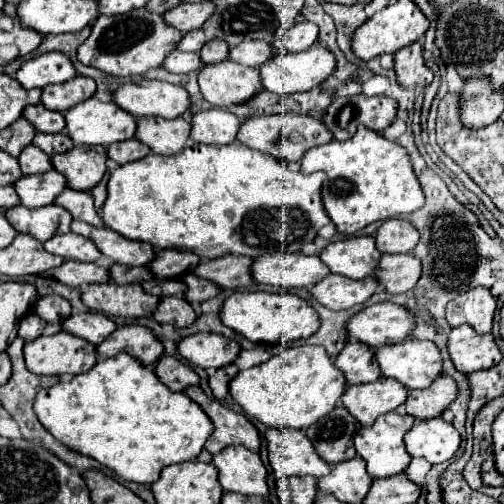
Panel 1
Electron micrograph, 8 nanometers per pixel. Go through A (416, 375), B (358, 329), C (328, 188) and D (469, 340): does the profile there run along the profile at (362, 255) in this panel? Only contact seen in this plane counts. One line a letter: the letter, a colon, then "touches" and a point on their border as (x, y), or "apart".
A: apart
B: apart
C: touches (347, 235)
D: apart

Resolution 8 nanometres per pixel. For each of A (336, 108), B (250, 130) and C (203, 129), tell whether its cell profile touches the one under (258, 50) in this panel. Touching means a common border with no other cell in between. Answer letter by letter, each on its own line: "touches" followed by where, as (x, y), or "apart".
A: apart
B: apart
C: apart

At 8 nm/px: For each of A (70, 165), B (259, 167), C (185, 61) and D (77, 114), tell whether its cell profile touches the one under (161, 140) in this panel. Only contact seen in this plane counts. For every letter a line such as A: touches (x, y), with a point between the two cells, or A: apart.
A: apart
B: touches (170, 154)
C: apart
D: touches (137, 127)

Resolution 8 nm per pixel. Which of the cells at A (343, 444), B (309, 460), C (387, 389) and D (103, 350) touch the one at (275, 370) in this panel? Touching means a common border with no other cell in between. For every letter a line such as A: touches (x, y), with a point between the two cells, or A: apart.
A: touches (322, 416)
B: touches (287, 427)
C: touches (342, 394)
D: apart

